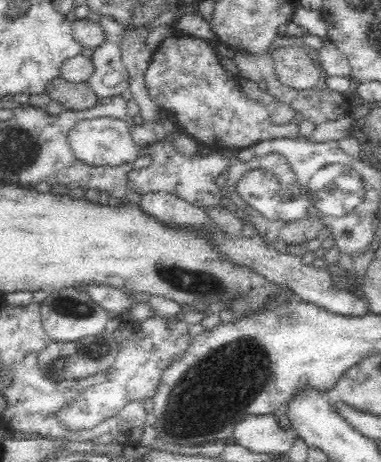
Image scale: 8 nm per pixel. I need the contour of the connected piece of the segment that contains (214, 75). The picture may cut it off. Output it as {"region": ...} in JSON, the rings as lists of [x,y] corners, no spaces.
{"region":[[[181,32],[165,38],[145,70],[145,90],[151,100],[175,120],[179,132],[185,132],[215,154],[219,150],[243,150],[265,140],[299,136],[293,120],[283,126],[271,122],[269,110],[241,90],[239,78],[223,70],[213,48],[203,38],[193,38]]]}

